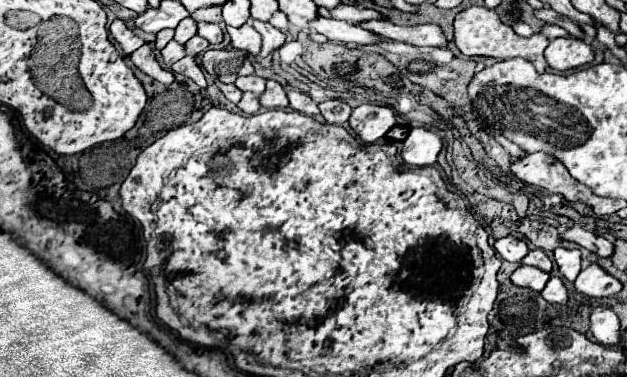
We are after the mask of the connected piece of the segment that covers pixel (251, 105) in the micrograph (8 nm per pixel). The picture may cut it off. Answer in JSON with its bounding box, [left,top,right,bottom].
[237,93,261,115]

